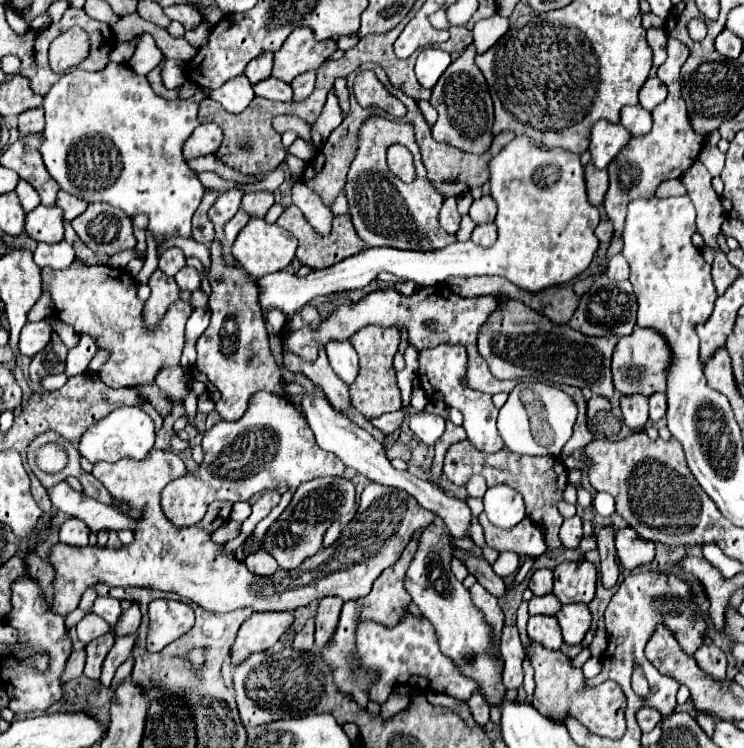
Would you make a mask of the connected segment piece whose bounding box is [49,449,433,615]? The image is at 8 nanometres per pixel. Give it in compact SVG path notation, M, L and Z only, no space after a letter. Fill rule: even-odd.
M153 449L153 453L145 459L145 461L135 461L135 459L121 459L115 463L97 463L97 467L93 467L93 475L107 487L107 491L113 497L113 507L125 507L125 515L131 517L135 521L133 533L135 539L131 545L125 545L121 549L107 549L107 547L91 547L87 545L85 549L77 549L71 545L55 545L53 551L49 553L51 565L55 569L55 601L51 605L51 609L59 615L67 615L71 611L77 609L81 595L85 593L87 587L91 585L109 585L109 587L149 587L149 589L159 589L159 591L173 591L179 597L197 603L199 607L203 607L205 611L211 613L229 613L235 611L239 607L251 607L255 611L295 611L297 607L309 605L315 599L323 599L323 597L341 597L343 601L349 599L361 599L369 595L369 589L373 585L373 581L381 575L381 571L385 571L387 567L391 567L401 551L405 549L405 545L409 543L409 539L413 537L413 533L417 529L427 527L433 521L431 513L425 513L425 509L421 509L421 505L417 505L417 501L413 501L413 497L409 497L409 493L401 493L401 489L385 489L381 485L367 485L359 497L359 507L355 517L341 529L339 539L329 545L319 549L319 553L315 553L313 557L305 559L297 569L285 571L279 569L277 573L273 573L271 577L257 577L253 573L249 573L245 569L245 565L241 561L235 559L233 553L225 553L221 545L211 541L211 533L217 531L231 513L231 505L229 501L213 501L209 505L207 515L203 517L203 521L199 521L193 527L187 529L175 529L165 517L163 511L159 507L159 495L165 489L165 485L177 477L181 477L185 473L185 465L179 459L179 455L175 455L173 451L157 451Z

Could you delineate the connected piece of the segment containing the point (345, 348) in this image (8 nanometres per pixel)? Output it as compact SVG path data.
M329 341L325 345L327 355L329 355L329 365L333 371L347 383L351 385L359 373L359 363L357 363L357 353L349 341Z

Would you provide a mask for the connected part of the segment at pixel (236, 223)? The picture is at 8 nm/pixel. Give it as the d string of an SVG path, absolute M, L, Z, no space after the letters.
M239 209L237 215L235 215L231 221L227 221L227 225L225 225L225 249L229 249L229 247L233 245L235 237L237 237L239 231L247 225L249 219L251 219L251 217L249 217L243 209Z

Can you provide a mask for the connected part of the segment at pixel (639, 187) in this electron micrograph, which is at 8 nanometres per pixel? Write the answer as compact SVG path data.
M677 39L667 41L667 61L659 67L657 77L667 85L669 95L667 99L657 105L651 115L653 115L653 129L643 135L643 137L633 137L621 151L619 155L607 165L609 171L609 191L603 199L603 207L607 211L607 217L615 225L615 237L621 237L621 229L625 223L625 213L627 213L627 203L637 199L637 197L653 197L655 189L661 181L667 179L679 179L695 161L699 151L705 145L705 135L699 135L689 121L687 105L681 97L681 85L679 85L679 69L689 57L689 49L685 43Z

